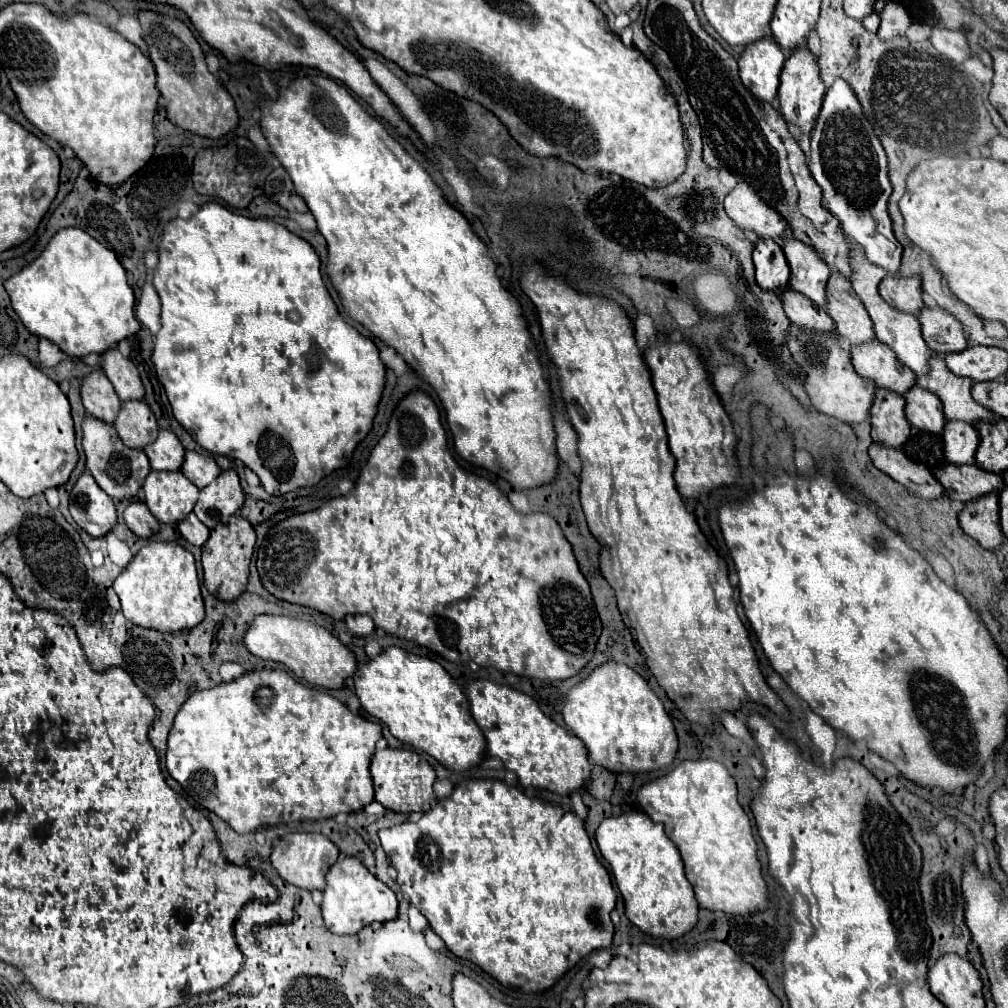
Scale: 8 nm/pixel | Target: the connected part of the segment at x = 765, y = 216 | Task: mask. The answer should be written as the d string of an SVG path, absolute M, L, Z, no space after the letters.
M740 183L726 199L724 209L734 225L742 231L752 231L758 239L772 239L778 245L784 245L786 223L772 211L766 203L760 203L760 197Z

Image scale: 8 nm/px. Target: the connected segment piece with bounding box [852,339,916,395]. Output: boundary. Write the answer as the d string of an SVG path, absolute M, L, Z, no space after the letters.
M878 339L864 343L864 347L852 347L852 365L862 379L870 379L876 387L890 393L906 395L916 385L916 375L912 375L912 371Z

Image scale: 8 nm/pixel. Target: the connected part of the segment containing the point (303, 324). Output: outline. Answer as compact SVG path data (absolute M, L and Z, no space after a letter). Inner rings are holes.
M204 203L196 215L190 219L172 219L162 231L160 249L158 249L158 267L154 271L154 289L160 295L162 301L162 327L156 335L154 351L152 351L152 363L156 369L156 375L160 383L166 389L168 401L172 405L172 413L176 421L194 437L194 441L204 447L210 453L226 455L240 459L246 467L250 467L264 485L266 493L270 495L284 495L288 491L294 491L298 487L316 485L322 477L330 475L334 469L342 465L346 459L346 453L356 447L366 433L372 427L372 419L376 415L376 407L382 395L384 387L384 363L378 357L378 347L372 343L372 339L360 335L352 325L348 325L342 315L338 313L338 307L334 299L330 297L322 271L320 271L320 257L312 249L308 241L288 231L284 225L278 225L268 219L250 219L238 213L232 213L220 203ZM288 445L292 451L292 471L288 475Z

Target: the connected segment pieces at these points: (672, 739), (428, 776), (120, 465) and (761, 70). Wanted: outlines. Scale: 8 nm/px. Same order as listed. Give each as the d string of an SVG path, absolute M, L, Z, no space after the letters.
M606 661L574 685L564 701L562 717L570 733L584 741L588 757L616 773L644 773L668 767L678 741L670 715L650 685L628 665Z
M376 749L372 763L370 763L370 773L374 779L374 799L384 805L390 811L396 813L412 813L412 811L428 811L430 801L434 799L434 767L424 759L424 755L410 751L410 749Z
M86 415L82 421L82 447L86 453L86 467L92 473L92 477L96 479L96 483L112 497L112 499L132 499L134 495L138 495L142 481L146 479L148 471L150 471L150 463L148 457L142 449L130 449L126 447L120 437L118 431L114 429L114 425L104 423L92 415Z
M770 37L760 39L760 43L752 43L746 47L742 57L738 59L740 79L750 93L762 101L772 103L778 91L778 79L784 65L784 55Z

